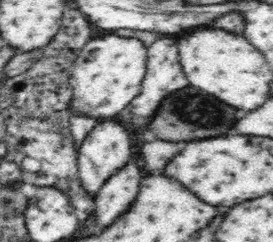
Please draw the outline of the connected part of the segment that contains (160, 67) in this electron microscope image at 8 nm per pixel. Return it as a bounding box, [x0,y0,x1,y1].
[119,36,188,146]

